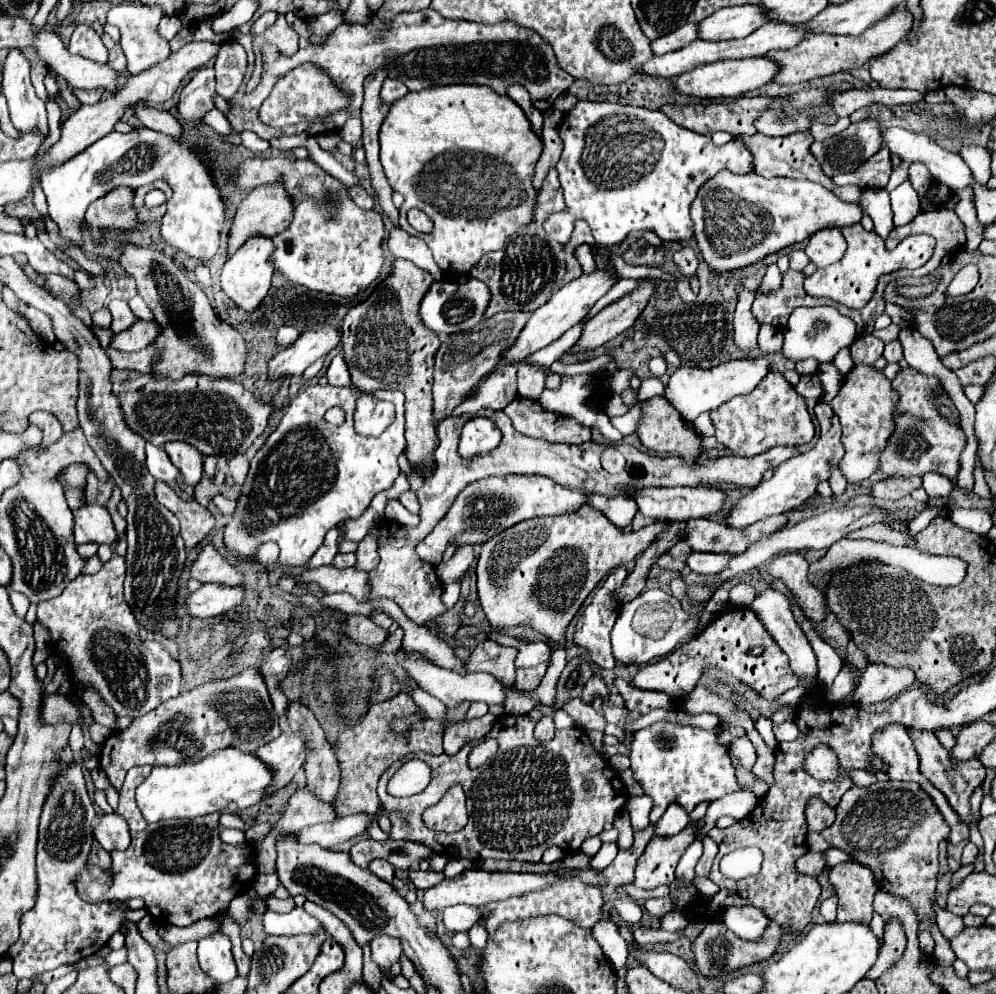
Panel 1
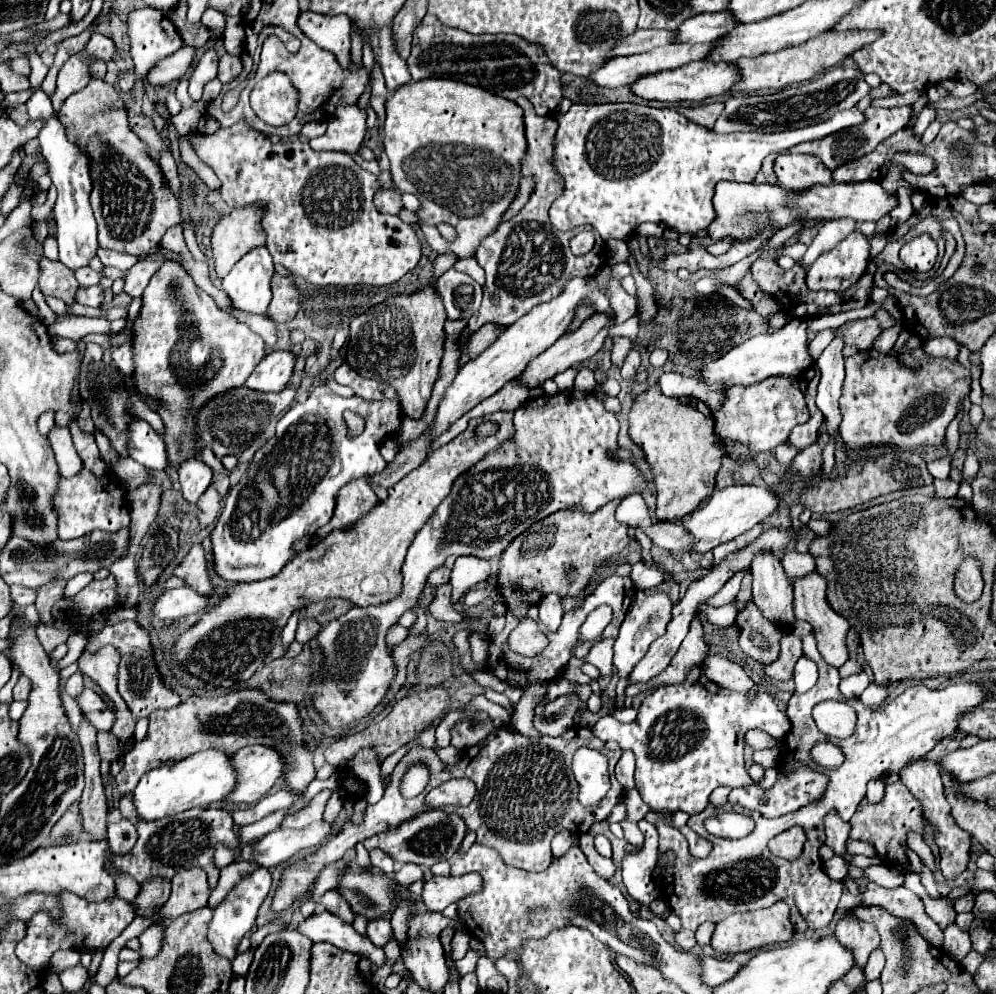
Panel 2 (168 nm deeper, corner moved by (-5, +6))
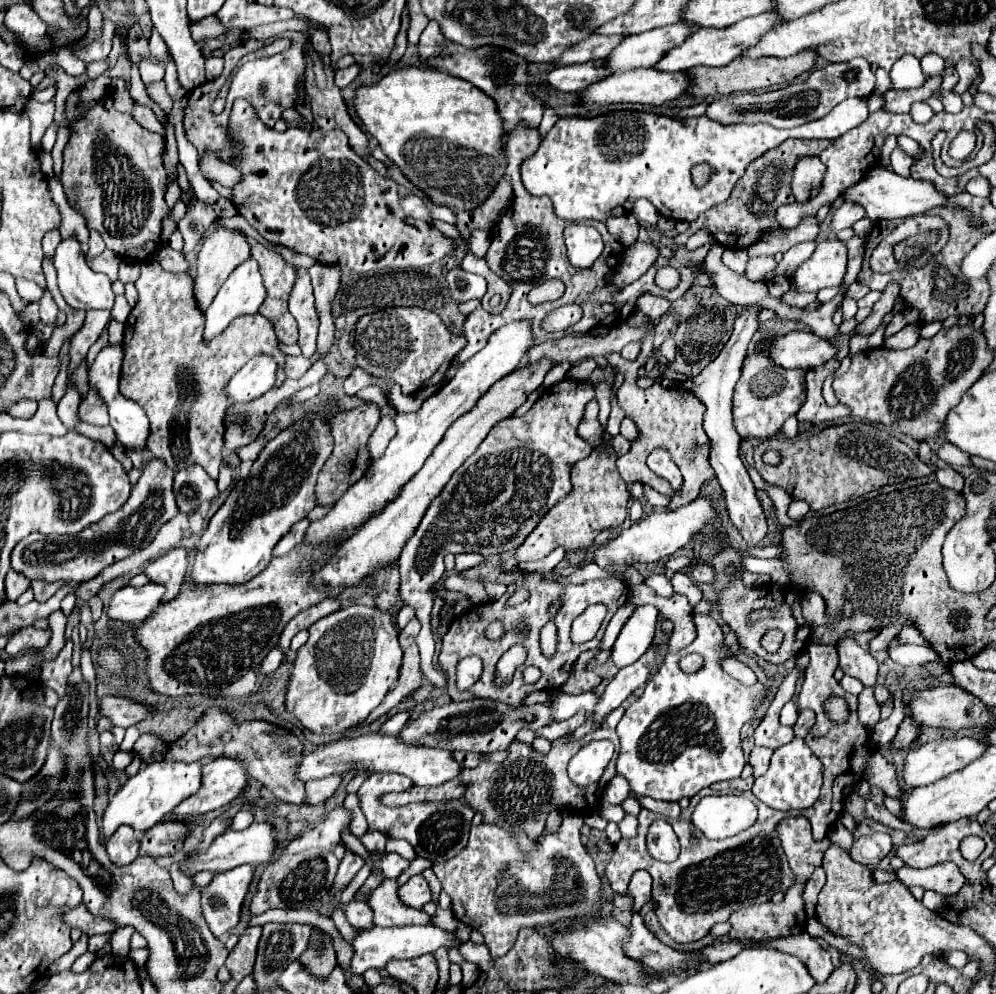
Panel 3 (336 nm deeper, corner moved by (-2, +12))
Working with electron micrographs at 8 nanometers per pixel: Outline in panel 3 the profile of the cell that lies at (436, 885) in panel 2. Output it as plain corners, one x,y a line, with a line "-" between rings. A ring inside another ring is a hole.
413,876
413,878
409,878
407,884
399,886
399,898
403,900
403,904
407,904
411,908
421,908
423,904
427,904
431,900
429,884
425,882
423,876

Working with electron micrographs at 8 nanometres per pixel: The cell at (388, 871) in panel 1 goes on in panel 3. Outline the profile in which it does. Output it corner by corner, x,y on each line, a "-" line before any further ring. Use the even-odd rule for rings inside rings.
367,830
365,834
363,834
363,838
361,838
361,842
363,842
363,846
369,850
369,852
373,852
373,850
385,850
385,842
387,842
387,836
383,836
381,832
371,832
371,830

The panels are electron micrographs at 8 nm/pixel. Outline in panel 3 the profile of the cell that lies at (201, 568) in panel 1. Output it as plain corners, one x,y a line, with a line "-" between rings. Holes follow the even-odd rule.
173,548
167,554
163,554
161,558
153,560
145,568
145,574
151,582
165,586
165,594
163,594
161,602
169,602
177,596
177,592
187,576
187,568
189,568
189,564
187,564
185,548

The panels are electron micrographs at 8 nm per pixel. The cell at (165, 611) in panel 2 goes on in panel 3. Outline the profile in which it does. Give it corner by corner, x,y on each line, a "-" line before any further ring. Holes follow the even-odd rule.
145,584
141,588
125,586
117,590
109,600
107,618
127,624
139,624
161,604
159,598
163,592
165,588
161,584

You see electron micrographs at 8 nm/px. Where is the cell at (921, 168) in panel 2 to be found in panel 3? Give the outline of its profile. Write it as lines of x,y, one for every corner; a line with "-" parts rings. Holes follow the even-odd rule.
901,136
899,138
899,148
903,148
911,158
919,158
919,144
915,144
915,140
907,138
907,136

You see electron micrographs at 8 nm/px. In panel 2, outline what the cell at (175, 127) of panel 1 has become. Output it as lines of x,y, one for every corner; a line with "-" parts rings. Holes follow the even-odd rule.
238,122
230,128
220,128
214,134
192,132
186,136
186,140
198,158
206,162
222,182
220,192
230,208
240,208
252,202
262,202
266,206
262,218
262,226
266,230
266,248
270,250
274,264
290,270
290,276
304,278
318,286
382,286
396,282
418,264
422,252
416,232
398,216
376,210
372,204
372,196
380,188
376,176
362,170
348,154
316,152
306,140
272,144
244,122

